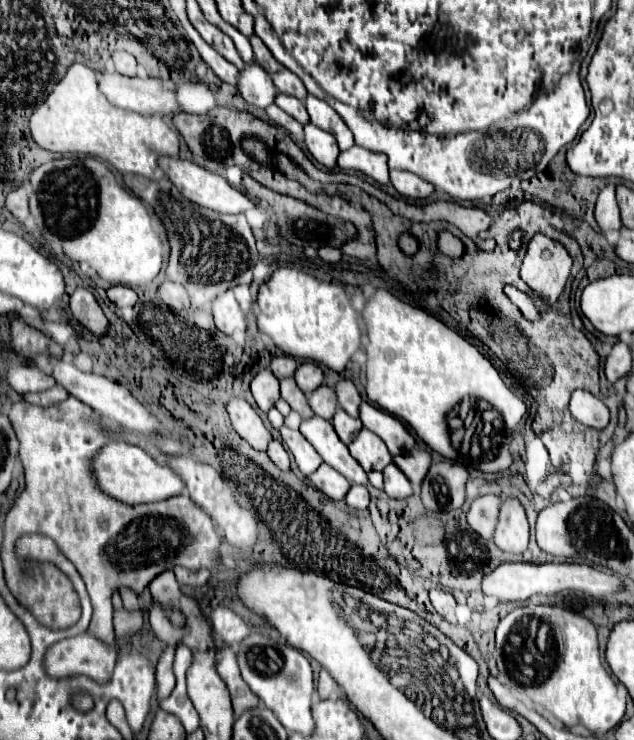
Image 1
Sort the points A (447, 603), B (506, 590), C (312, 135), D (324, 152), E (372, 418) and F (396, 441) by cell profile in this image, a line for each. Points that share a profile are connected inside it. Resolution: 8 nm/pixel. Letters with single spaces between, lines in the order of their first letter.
A
B
C D
E F

